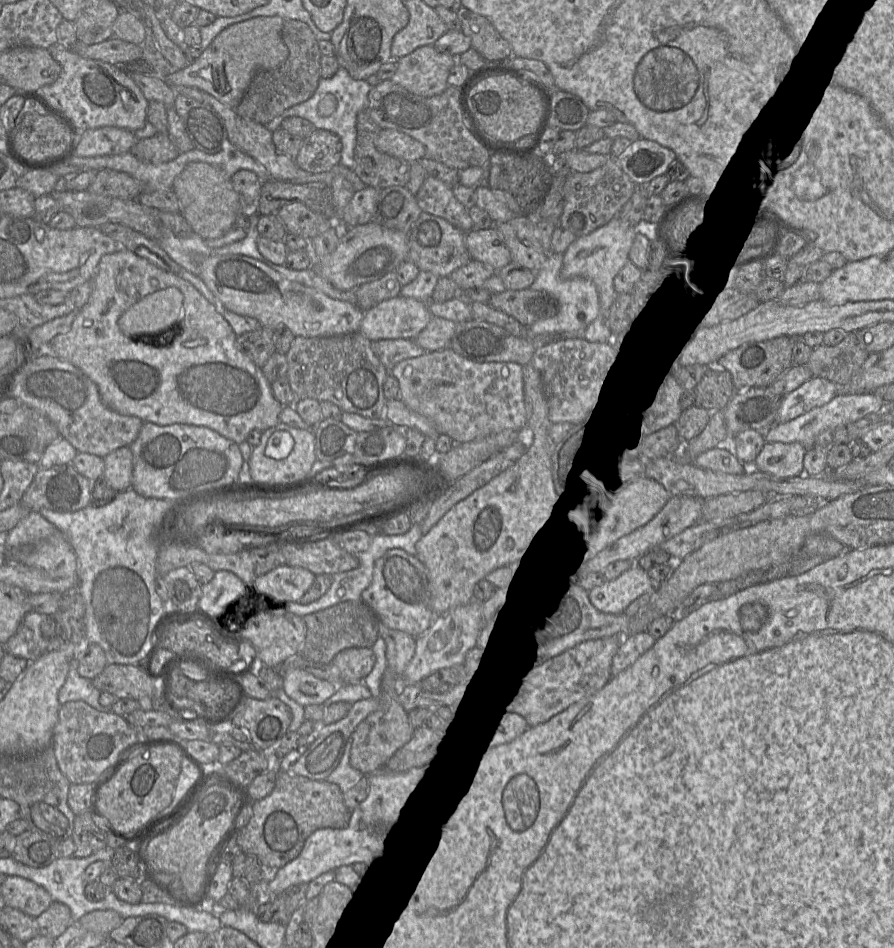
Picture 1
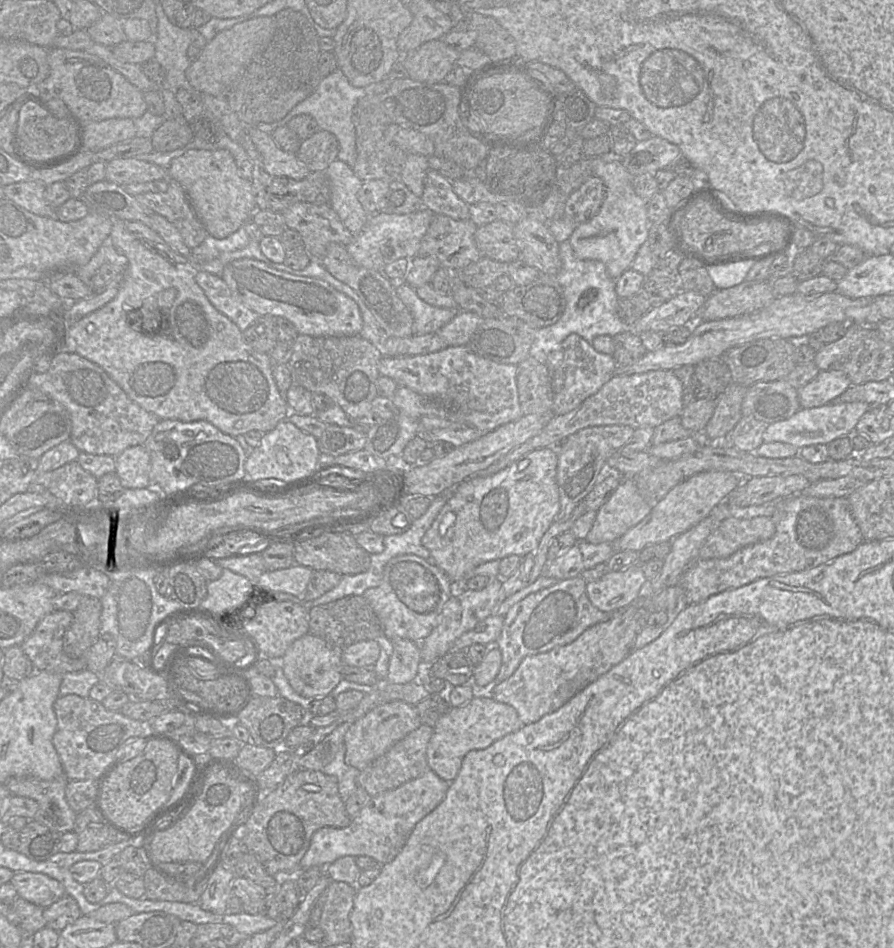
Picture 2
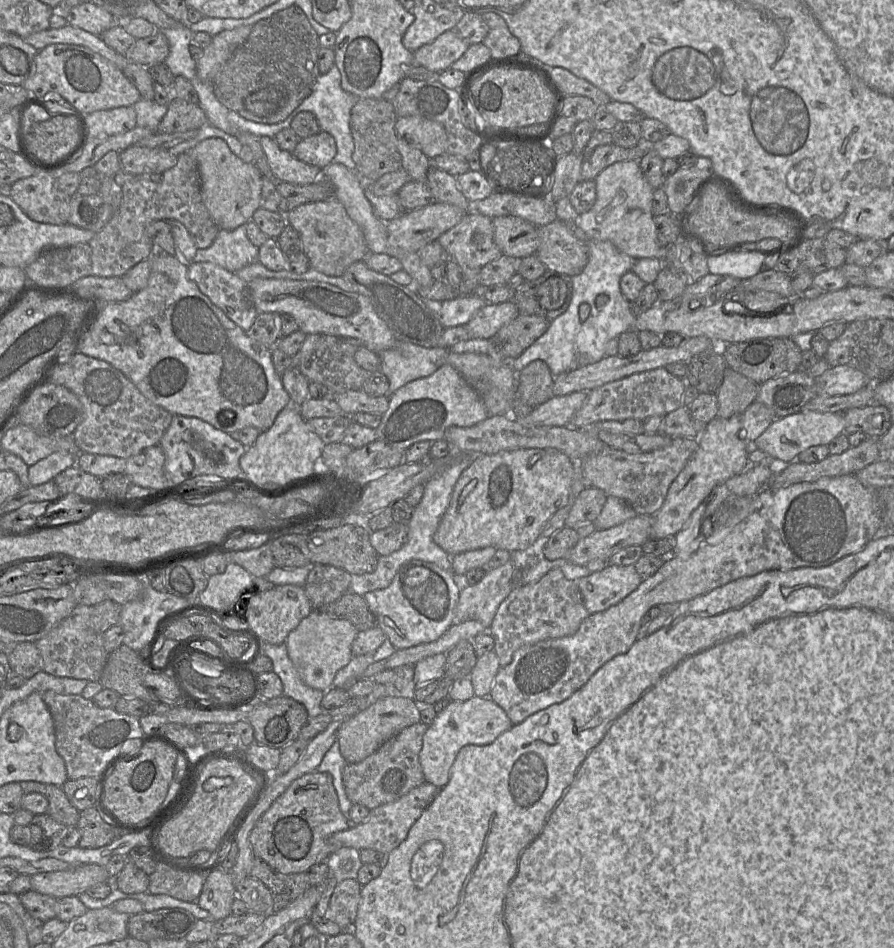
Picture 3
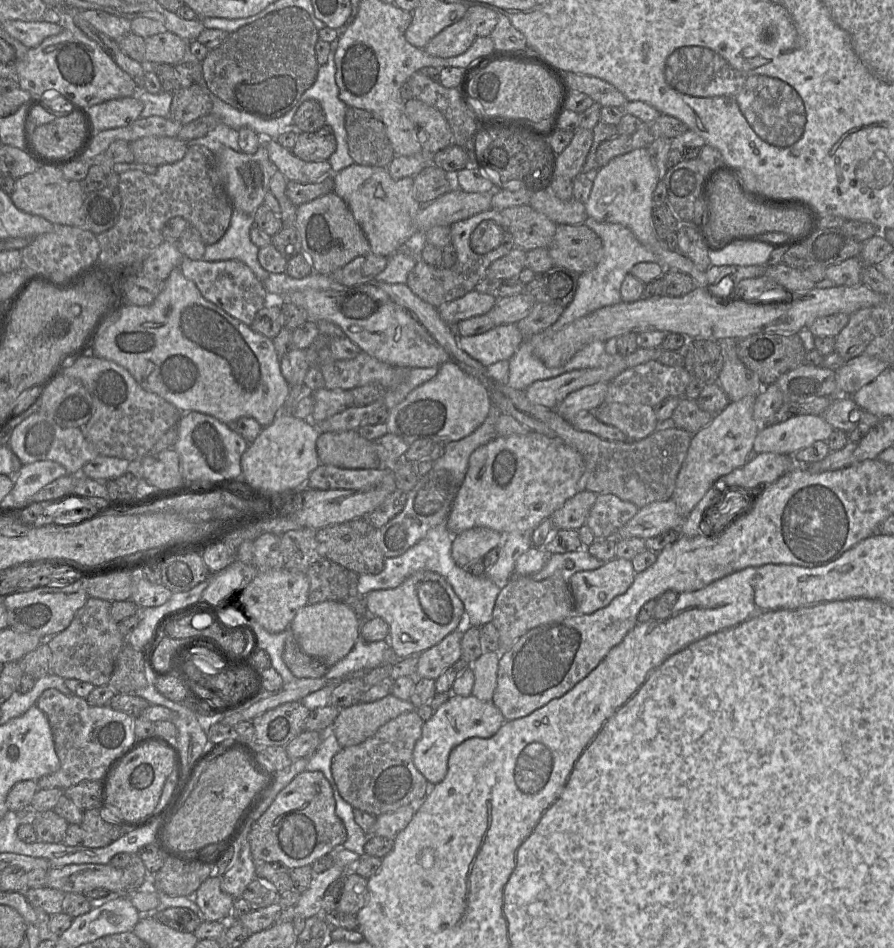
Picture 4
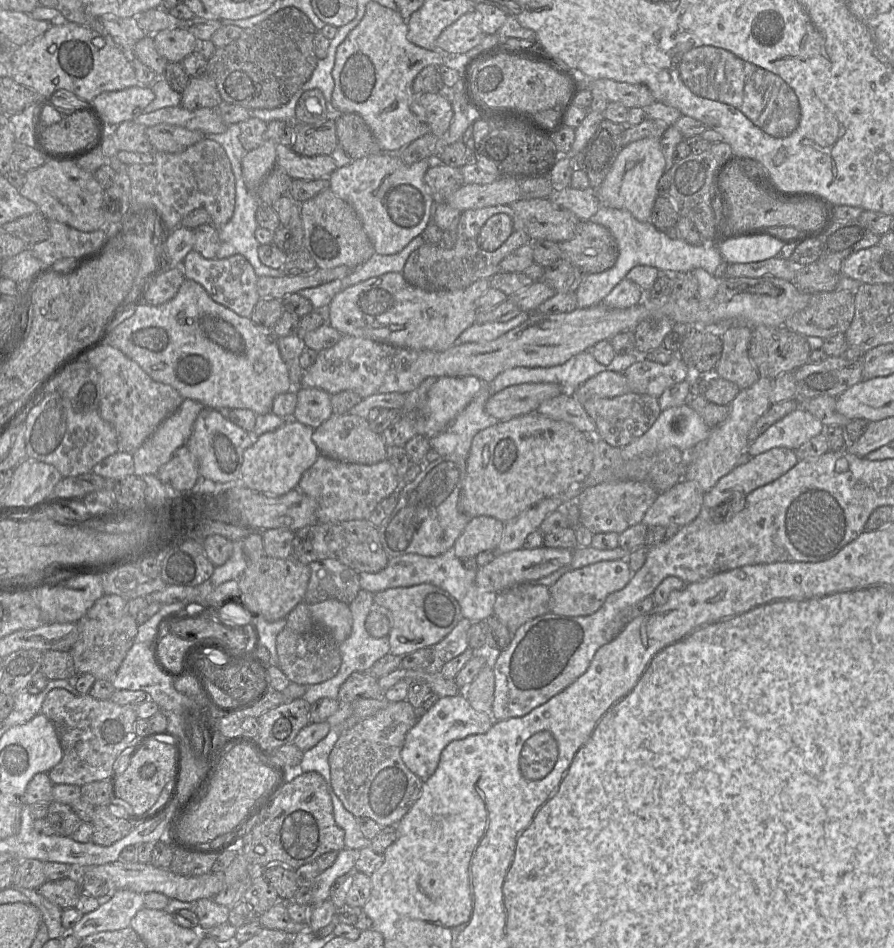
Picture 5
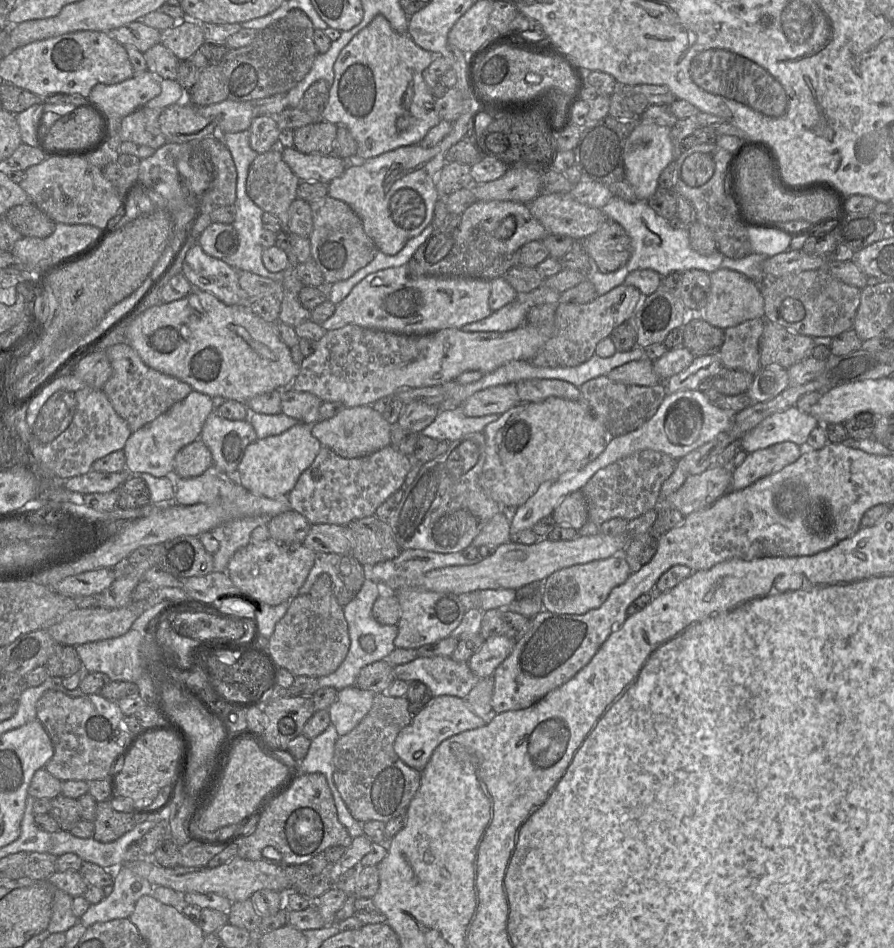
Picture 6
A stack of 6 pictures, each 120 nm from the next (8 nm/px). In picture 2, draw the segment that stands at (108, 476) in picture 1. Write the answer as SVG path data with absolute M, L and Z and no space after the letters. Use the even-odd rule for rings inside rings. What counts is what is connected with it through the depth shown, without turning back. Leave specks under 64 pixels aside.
M143 445L127 448L115 459L115 474L125 489L142 489L151 486L151 459Z

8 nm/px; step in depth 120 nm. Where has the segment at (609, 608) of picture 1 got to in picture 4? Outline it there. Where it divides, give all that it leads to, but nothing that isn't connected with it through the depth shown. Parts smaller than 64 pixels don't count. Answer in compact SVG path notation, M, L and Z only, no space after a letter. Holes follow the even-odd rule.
M617 557L596 570L575 573L570 578L569 585L575 600L576 613L589 615L608 606L615 597L630 588L635 576L631 560Z

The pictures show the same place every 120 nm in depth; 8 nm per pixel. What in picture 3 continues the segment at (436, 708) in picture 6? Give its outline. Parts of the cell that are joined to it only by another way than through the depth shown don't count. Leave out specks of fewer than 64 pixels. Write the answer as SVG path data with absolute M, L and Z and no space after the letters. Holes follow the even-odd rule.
M474 696L466 701L451 701L436 715L423 736L419 762L425 781L441 789L451 777L451 767L462 747L490 744L512 726L506 712L489 697Z

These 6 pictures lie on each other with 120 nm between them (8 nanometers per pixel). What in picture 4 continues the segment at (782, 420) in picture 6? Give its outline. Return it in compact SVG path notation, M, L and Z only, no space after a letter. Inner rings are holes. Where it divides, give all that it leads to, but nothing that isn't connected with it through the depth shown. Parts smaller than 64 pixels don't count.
M798 415L777 424L762 425L753 450L758 454L794 455L816 441L827 441L833 430L822 415Z

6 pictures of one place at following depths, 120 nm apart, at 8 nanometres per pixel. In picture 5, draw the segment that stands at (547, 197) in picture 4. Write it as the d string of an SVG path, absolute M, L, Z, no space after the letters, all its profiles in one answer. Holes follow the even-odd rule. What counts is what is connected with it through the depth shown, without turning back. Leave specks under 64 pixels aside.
M571 187L553 190L548 199L574 213L580 221L589 221L601 207L596 189L591 187L584 190Z

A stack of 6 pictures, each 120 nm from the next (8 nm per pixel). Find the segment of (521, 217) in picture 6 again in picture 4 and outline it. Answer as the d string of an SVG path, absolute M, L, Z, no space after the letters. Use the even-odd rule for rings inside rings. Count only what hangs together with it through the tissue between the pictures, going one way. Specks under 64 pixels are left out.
M489 209L458 221L450 228L451 244L457 252L456 263L449 268L434 267L421 259L416 262L407 276L406 285L411 291L435 308L473 291L476 285L486 278L488 267L515 248L508 229L508 220L503 217L501 211L496 209Z

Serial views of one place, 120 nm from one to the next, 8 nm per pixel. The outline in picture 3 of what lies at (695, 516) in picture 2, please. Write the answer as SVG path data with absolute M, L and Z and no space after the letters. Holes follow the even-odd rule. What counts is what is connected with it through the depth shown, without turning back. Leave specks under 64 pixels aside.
M742 414L729 418L715 417L706 424L698 437L697 450L670 485L662 507L653 515L650 538L675 536L715 487L747 469L748 454L748 443L742 435Z

